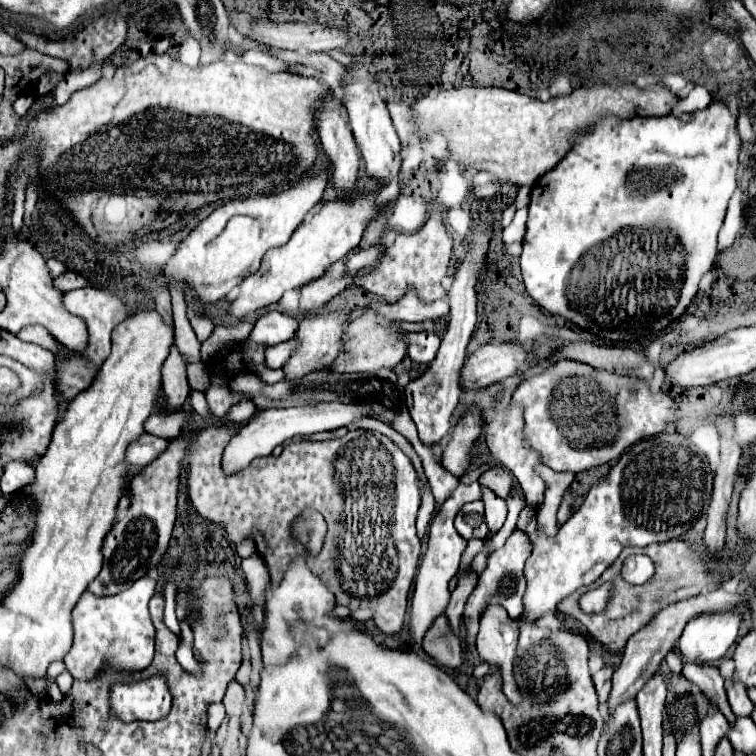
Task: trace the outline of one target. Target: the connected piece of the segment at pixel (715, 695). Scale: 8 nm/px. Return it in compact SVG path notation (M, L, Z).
M684 663L682 665L682 675L698 685L704 695L712 701L718 703L718 709L726 715L726 719L732 723L734 713L730 711L730 705L726 703L726 691L724 691L724 679L720 677L718 669L708 663Z

